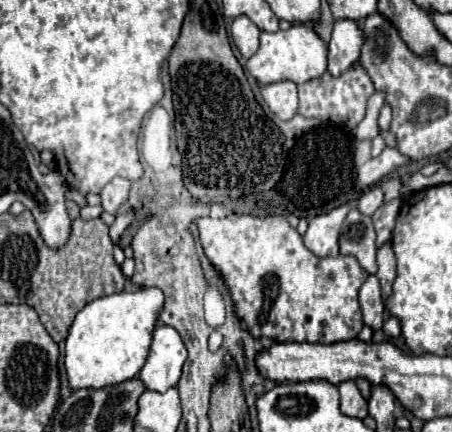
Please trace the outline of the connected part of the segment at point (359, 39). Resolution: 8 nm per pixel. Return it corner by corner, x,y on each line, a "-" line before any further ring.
337,20
329,40
329,66
333,76
339,76
359,60
363,46
363,30
355,20

